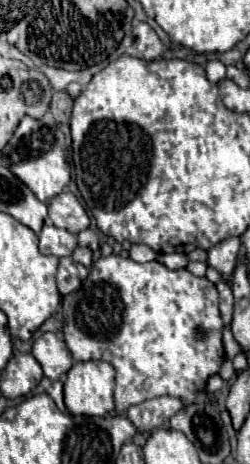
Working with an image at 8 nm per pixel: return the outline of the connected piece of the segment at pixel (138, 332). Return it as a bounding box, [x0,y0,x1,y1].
[62,255,224,413]

